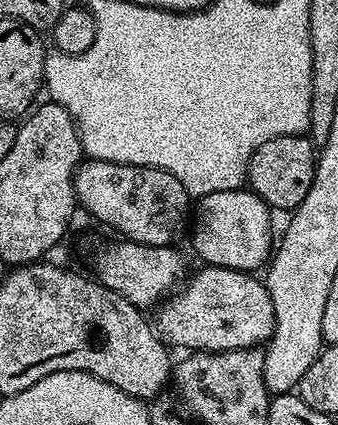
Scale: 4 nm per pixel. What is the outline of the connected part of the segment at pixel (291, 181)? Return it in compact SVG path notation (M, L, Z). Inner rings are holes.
M284 135L268 139L250 157L250 166L246 169L249 188L261 201L265 201L271 210L286 209L292 211L304 203L304 195L314 185L314 166L316 150L309 136Z

